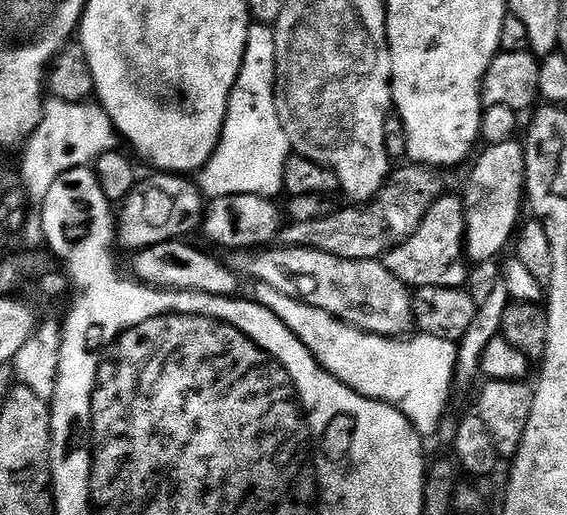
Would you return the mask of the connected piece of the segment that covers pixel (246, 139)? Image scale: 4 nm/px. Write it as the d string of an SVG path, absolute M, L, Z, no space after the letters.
M257 21L251 22L248 33L248 45L244 53L244 61L240 69L240 77L236 77L236 85L230 94L228 113L222 137L214 156L197 172L196 182L199 191L207 200L227 199L233 195L262 195L266 199L274 199L283 194L286 182L284 169L290 159L292 148L288 133L284 133L284 125L280 125L280 113L276 109L276 37L273 26Z

